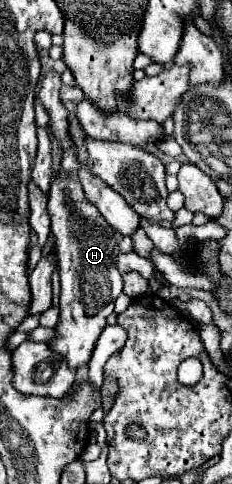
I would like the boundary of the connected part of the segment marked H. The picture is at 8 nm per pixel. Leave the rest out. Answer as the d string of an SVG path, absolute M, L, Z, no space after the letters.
M49 71L43 77L39 87L39 99L49 113L51 135L61 143L61 149L63 149L61 169L59 169L59 175L53 177L51 181L49 203L47 203L47 211L51 217L51 231L55 233L55 251L57 251L59 275L61 275L61 303L59 303L61 321L55 327L57 339L51 341L51 349L59 355L65 355L69 361L69 367L77 369L91 359L93 347L101 331L107 327L105 319L109 317L109 313L113 313L115 299L123 291L123 279L115 267L115 257L119 255L119 243L123 237L121 233L117 233L113 227L105 223L97 207L91 205L83 195L83 189L77 177L79 173L77 147L69 135L67 109L63 107L59 99L59 87L61 87L61 79L59 79L59 73L55 71Z

